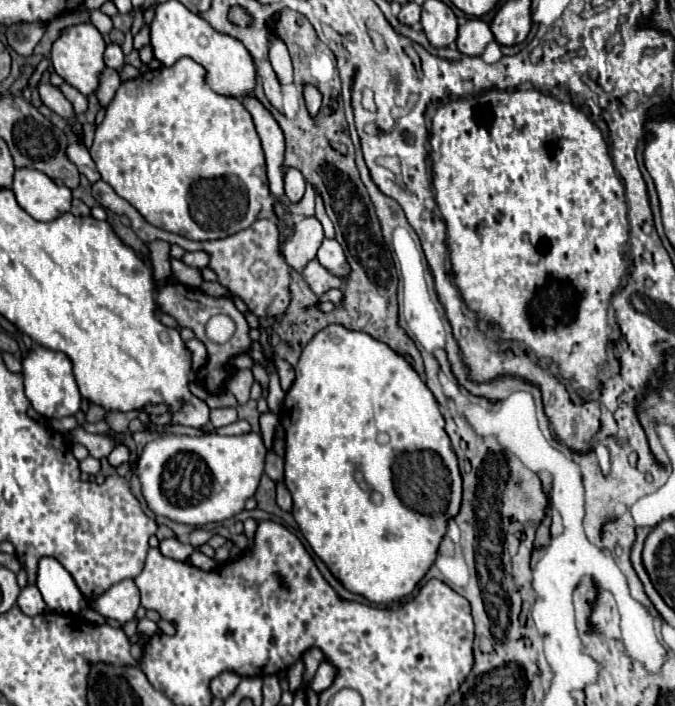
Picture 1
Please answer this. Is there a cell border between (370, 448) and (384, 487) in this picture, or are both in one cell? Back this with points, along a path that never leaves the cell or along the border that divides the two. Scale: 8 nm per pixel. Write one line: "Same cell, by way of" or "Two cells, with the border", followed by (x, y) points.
Same cell, by way of (375, 468)

